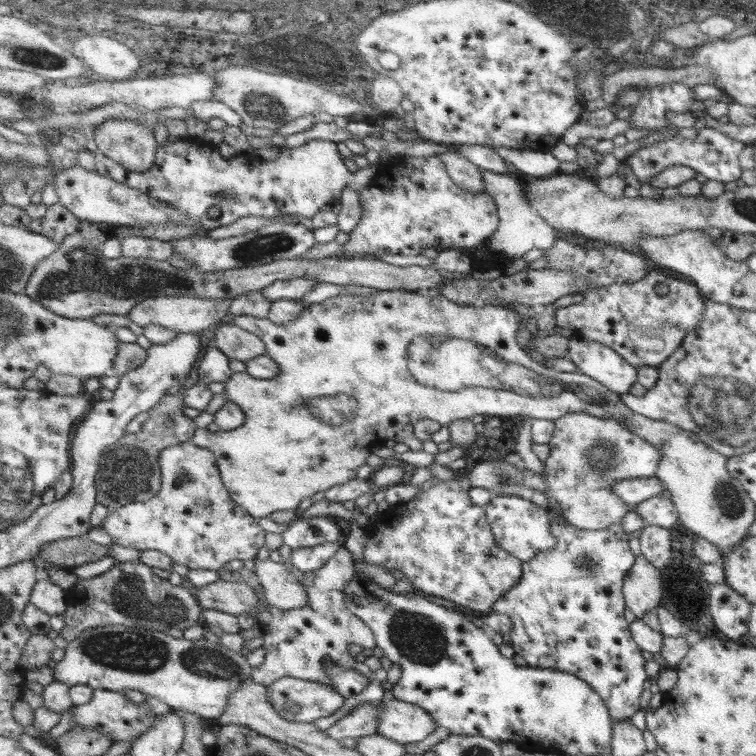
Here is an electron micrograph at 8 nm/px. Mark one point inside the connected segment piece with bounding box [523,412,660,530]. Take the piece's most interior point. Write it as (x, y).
(590, 454)

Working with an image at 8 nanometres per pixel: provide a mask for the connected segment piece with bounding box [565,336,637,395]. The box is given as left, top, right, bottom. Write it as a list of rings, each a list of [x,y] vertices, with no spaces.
[[[573,336],[569,339],[569,350],[565,357],[575,364],[578,373],[592,376],[616,394],[628,393],[637,381],[636,367],[628,364],[607,345]]]

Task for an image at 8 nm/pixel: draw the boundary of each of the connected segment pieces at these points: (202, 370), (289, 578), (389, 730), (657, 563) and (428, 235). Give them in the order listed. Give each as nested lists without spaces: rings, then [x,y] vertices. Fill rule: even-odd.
[[[212,340],[206,348],[206,354],[202,358],[199,366],[199,380],[202,384],[212,384],[212,382],[227,383],[236,373],[230,364],[232,357],[225,354]]]
[[[272,559],[254,560],[259,576],[266,590],[268,606],[276,605],[282,609],[304,608],[308,606],[308,592],[304,584],[288,571],[284,562]]]
[[[396,698],[380,702],[383,702],[383,708],[381,708],[381,716],[379,716],[378,733],[387,738],[404,745],[418,743],[426,740],[438,727],[424,708]]]
[[[646,525],[639,537],[641,552],[654,568],[661,571],[671,557],[672,536],[668,529]]]
[[[440,155],[424,158],[396,157],[382,166],[375,166],[374,181],[368,188],[359,191],[362,206],[362,219],[350,233],[349,243],[344,247],[345,254],[338,259],[368,259],[368,255],[384,256],[398,254],[405,256],[422,255],[429,248],[444,249],[476,249],[481,243],[496,235],[501,219],[496,201],[491,195],[476,195],[459,185],[446,168]]]

